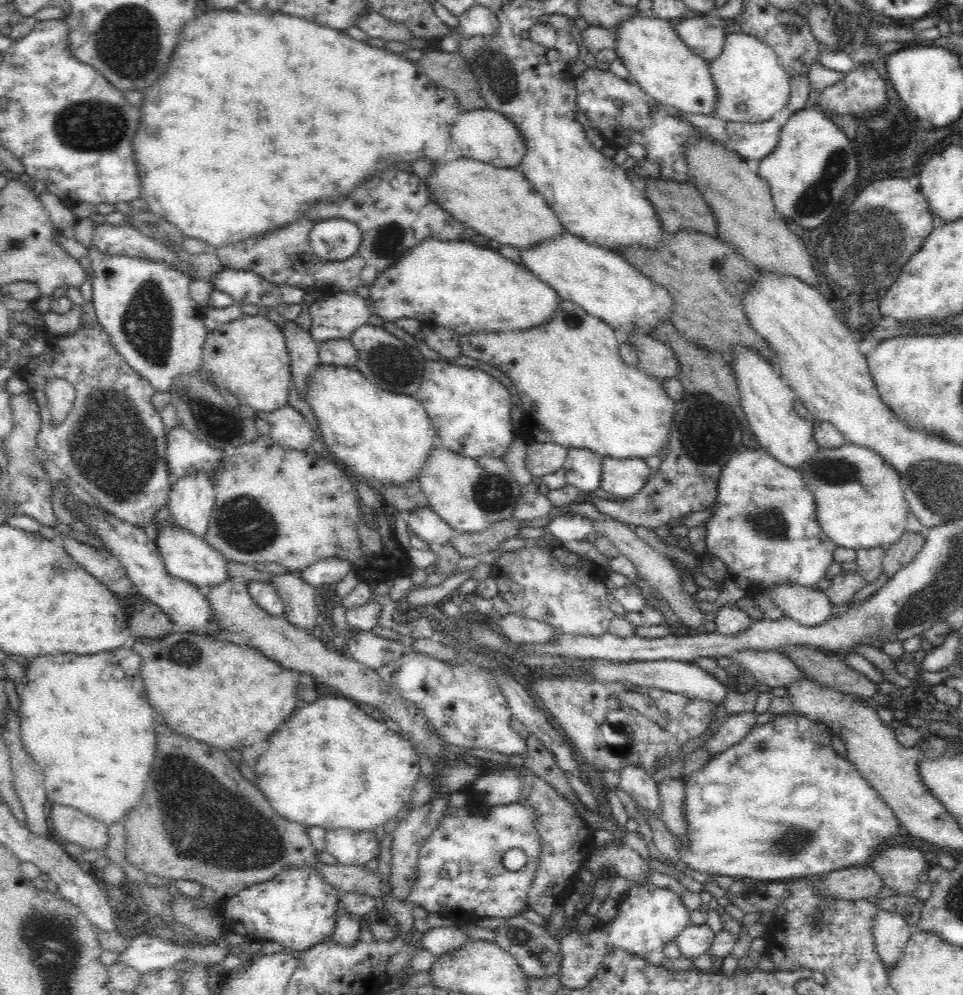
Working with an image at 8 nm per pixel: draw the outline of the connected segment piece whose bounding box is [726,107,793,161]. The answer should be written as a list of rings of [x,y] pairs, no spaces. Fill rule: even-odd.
[[[785,107],[767,122],[756,124],[726,122],[726,132],[732,141],[731,149],[745,160],[762,161],[774,152],[781,130],[792,116],[793,113]]]

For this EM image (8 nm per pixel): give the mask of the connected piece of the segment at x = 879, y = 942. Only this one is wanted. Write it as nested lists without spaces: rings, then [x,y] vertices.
[[[878,907],[873,922],[873,937],[876,952],[880,955],[886,971],[889,972],[895,967],[898,959],[902,959],[913,933],[914,929],[906,923],[903,916]]]

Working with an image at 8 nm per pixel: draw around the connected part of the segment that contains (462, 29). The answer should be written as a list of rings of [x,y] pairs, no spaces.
[[[475,4],[459,18],[459,23],[450,27],[450,32],[439,39],[440,50],[453,53],[459,42],[466,37],[495,35],[499,29],[496,13],[485,6]]]

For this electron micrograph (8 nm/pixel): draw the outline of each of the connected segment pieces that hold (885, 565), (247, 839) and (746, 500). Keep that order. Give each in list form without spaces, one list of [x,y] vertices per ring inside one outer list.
[[[906,531],[900,540],[897,540],[886,549],[882,557],[882,575],[886,575],[889,579],[904,566],[911,564],[923,547],[924,542],[924,533],[916,534]]]
[[[164,722],[155,727],[155,731],[157,755],[141,803],[122,820],[125,825],[125,858],[128,864],[155,878],[193,880],[209,886],[219,898],[229,898],[250,884],[270,880],[282,868],[311,866],[340,893],[351,892],[381,898],[382,878],[378,870],[372,872],[363,866],[320,863],[316,857],[317,851],[310,842],[308,828],[280,816],[262,791],[242,776],[225,752],[178,735],[170,731]]]
[[[761,447],[734,452],[719,474],[714,502],[708,508],[711,516],[704,520],[706,555],[718,557],[727,566],[730,577],[748,581],[746,597],[753,598],[778,586],[815,588],[826,578],[838,547],[822,530],[817,519],[814,493],[806,486],[800,470],[779,463]]]

